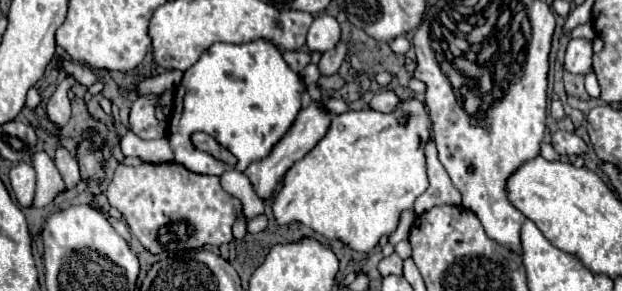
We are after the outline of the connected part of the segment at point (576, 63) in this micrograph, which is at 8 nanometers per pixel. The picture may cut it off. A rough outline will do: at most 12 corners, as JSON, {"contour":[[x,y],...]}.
{"contour":[[571,39],[565,51],[565,71],[589,73],[591,41]]}

